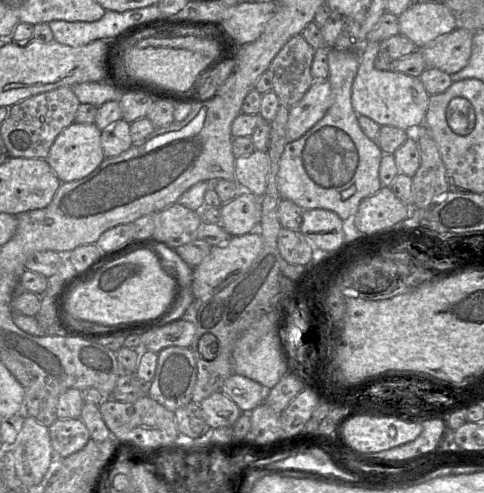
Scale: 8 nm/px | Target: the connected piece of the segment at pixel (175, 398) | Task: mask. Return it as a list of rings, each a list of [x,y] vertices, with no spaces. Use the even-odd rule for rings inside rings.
[[[170,346],[158,352],[154,377],[147,395],[175,412],[192,401],[197,367],[190,348]]]

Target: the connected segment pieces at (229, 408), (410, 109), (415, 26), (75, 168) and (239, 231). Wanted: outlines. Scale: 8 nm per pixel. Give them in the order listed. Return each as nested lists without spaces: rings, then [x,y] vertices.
[[[222,391],[214,392],[199,405],[211,429],[232,427],[242,414],[237,404]]]
[[[368,41],[360,54],[357,74],[351,91],[351,104],[358,115],[364,115],[380,126],[394,126],[406,131],[414,131],[423,126],[429,104],[430,95],[425,90],[420,77],[413,77],[394,70],[378,70],[374,67],[374,59],[379,53],[379,42]]]
[[[445,1],[412,4],[398,16],[400,33],[410,39],[416,49],[424,47],[458,27],[457,15]]]
[[[73,122],[58,134],[45,160],[66,183],[85,178],[104,159],[101,130],[95,124]]]
[[[243,191],[220,207],[220,225],[230,236],[244,235],[257,229],[260,218],[260,200]]]

